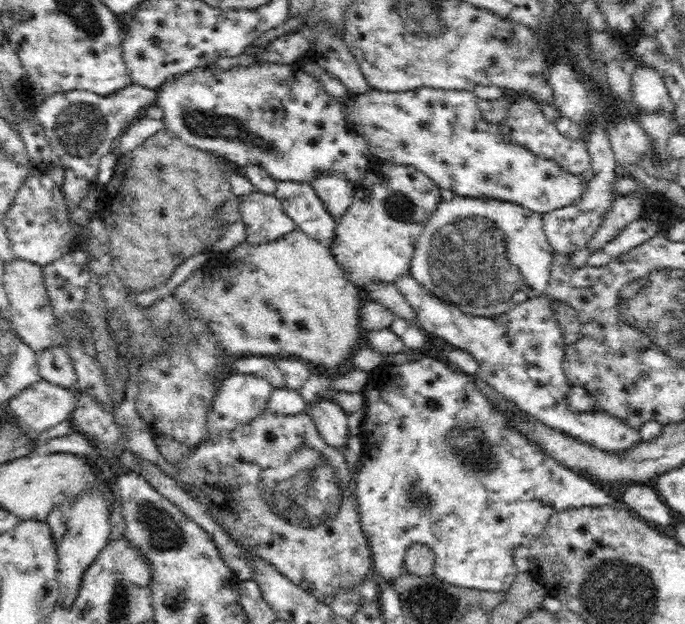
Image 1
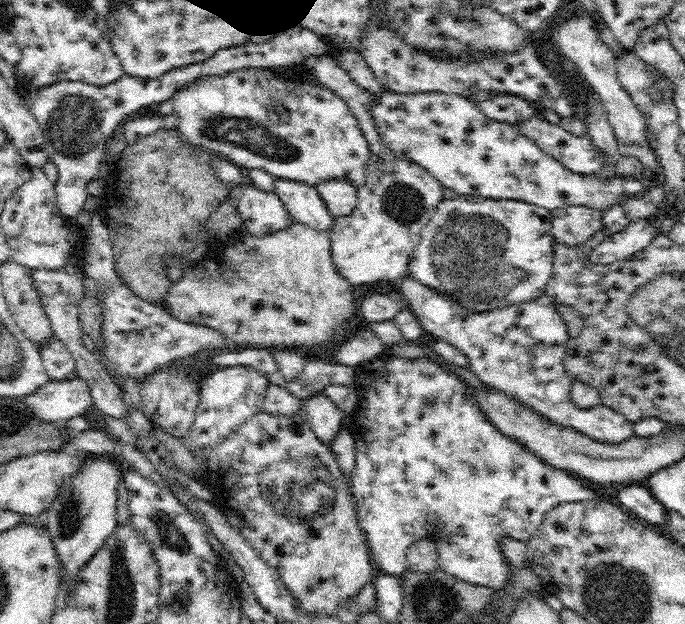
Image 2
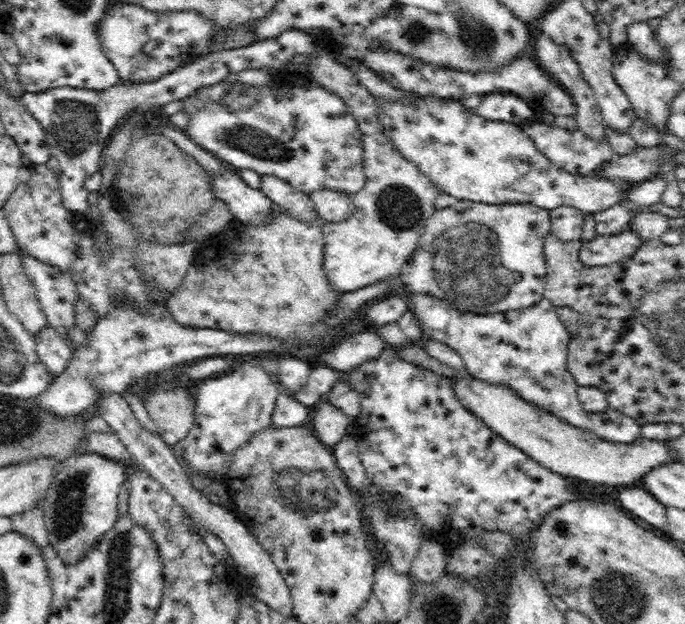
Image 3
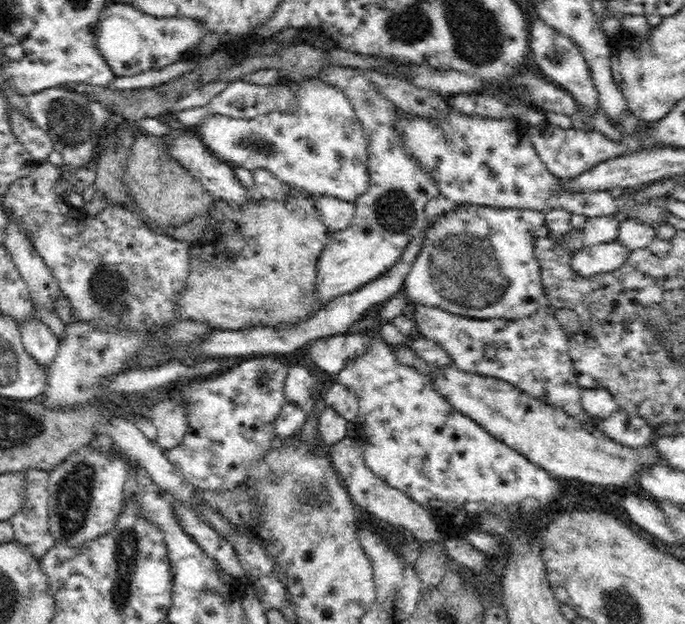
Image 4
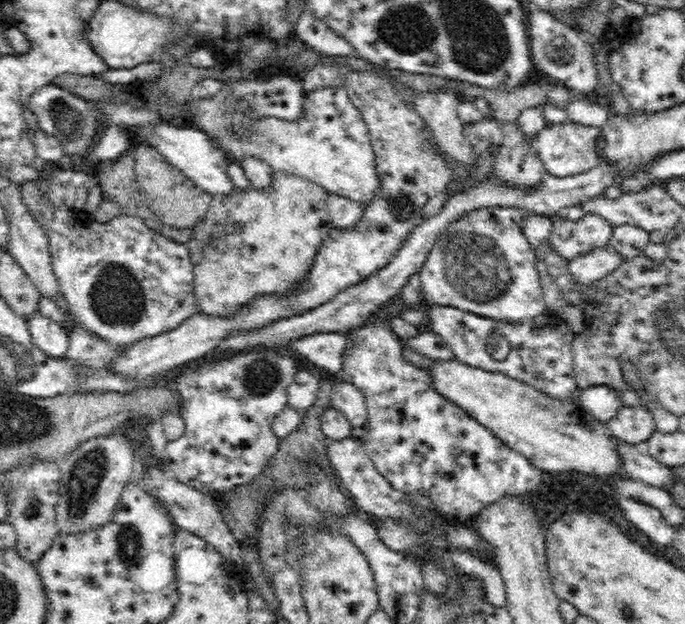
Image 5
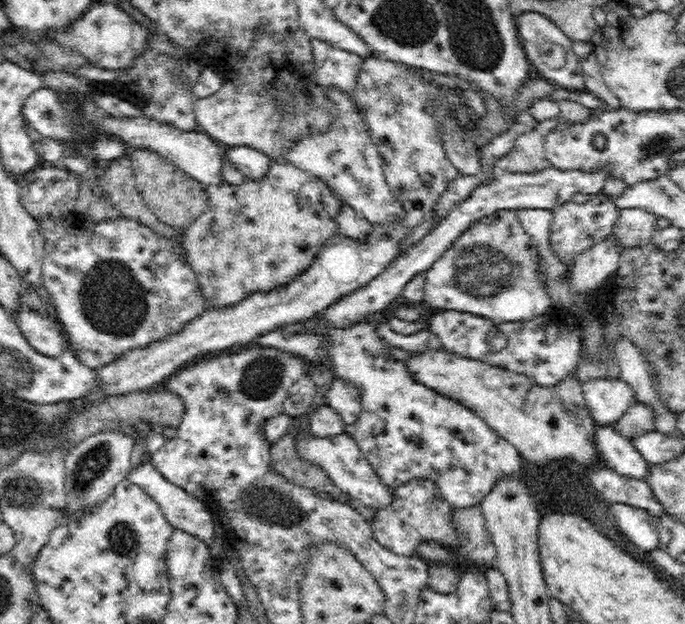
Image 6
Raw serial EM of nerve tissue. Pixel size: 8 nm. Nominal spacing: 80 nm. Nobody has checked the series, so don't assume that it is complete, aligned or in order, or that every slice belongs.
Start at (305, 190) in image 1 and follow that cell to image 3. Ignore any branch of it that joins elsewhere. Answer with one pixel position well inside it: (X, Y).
(298, 204)

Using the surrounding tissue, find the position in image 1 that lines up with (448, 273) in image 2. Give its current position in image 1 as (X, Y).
(446, 279)

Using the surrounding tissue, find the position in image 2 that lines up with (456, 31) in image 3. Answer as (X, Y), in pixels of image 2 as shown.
(459, 34)

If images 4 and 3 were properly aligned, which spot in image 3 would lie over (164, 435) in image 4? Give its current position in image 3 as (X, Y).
(165, 431)

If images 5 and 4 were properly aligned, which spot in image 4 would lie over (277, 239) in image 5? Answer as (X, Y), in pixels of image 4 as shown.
(277, 243)

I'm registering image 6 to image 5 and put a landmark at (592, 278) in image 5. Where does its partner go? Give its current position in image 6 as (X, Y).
(601, 262)

